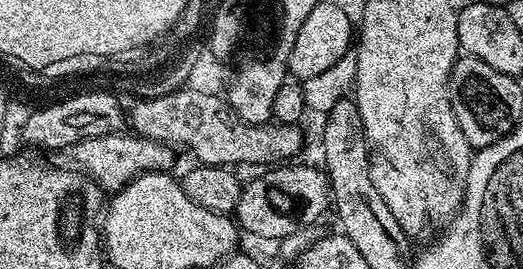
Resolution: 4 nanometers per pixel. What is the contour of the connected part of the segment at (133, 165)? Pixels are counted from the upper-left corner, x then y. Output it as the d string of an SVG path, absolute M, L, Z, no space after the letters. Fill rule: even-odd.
M121 131L76 141L55 154L55 164L87 173L101 189L115 191L130 184L140 173L169 172L173 168L171 165L175 163L176 156L177 150L171 145L163 145L161 141L139 136L132 131Z

